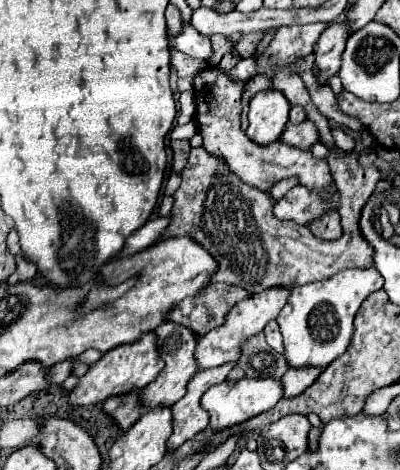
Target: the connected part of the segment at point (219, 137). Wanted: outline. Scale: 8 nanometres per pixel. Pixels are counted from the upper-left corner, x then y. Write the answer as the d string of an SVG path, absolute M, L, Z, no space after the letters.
M208 66L202 74L194 78L196 92L196 122L200 126L200 134L204 138L204 146L210 154L224 156L230 170L242 178L242 182L256 186L260 190L270 190L270 186L282 178L300 178L300 184L308 190L330 190L334 186L334 178L330 174L330 166L326 158L314 158L310 152L298 150L294 146L270 144L258 146L240 130L240 94L244 90L244 82L234 82L226 74L222 74L216 66Z

